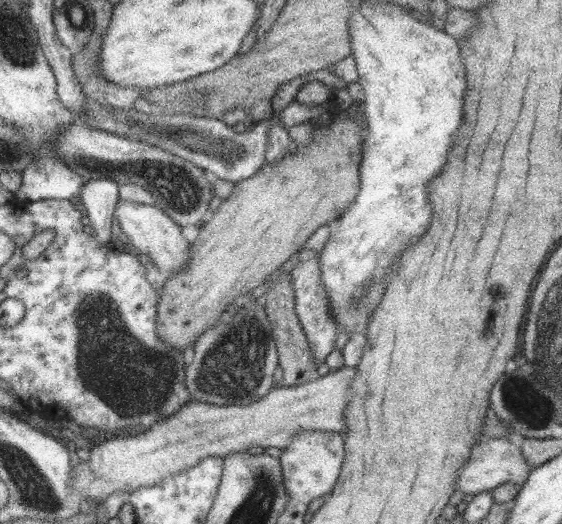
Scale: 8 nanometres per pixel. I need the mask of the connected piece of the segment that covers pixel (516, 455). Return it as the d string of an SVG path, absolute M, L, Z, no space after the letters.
M480 436L474 445L472 445L472 452L468 459L466 459L464 467L458 469L455 489L460 490L464 494L475 495L482 491L491 491L493 488L504 483L514 483L520 486L525 482L529 472L530 466L524 460L522 450L518 443L512 444L506 438L487 438Z

